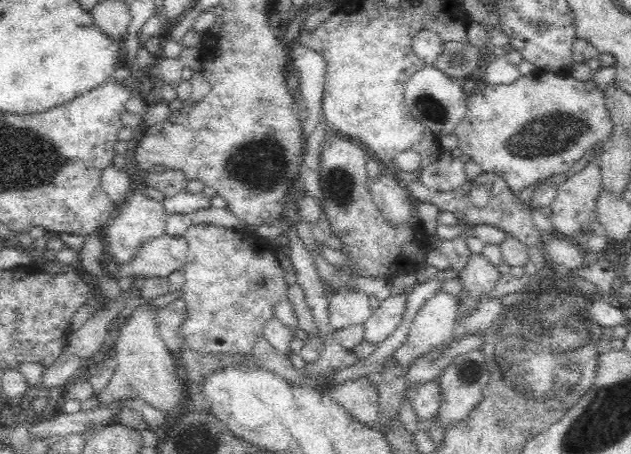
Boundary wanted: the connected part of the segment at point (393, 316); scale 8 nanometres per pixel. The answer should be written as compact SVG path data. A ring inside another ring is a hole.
M403 290L401 293L391 294L372 311L370 318L363 324L364 339L369 343L383 343L403 323L407 311L410 292Z

